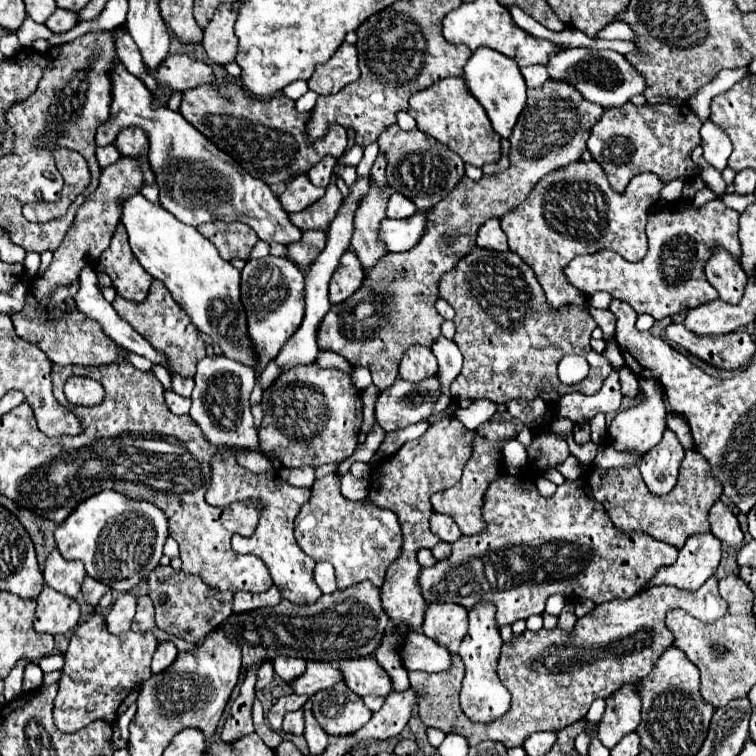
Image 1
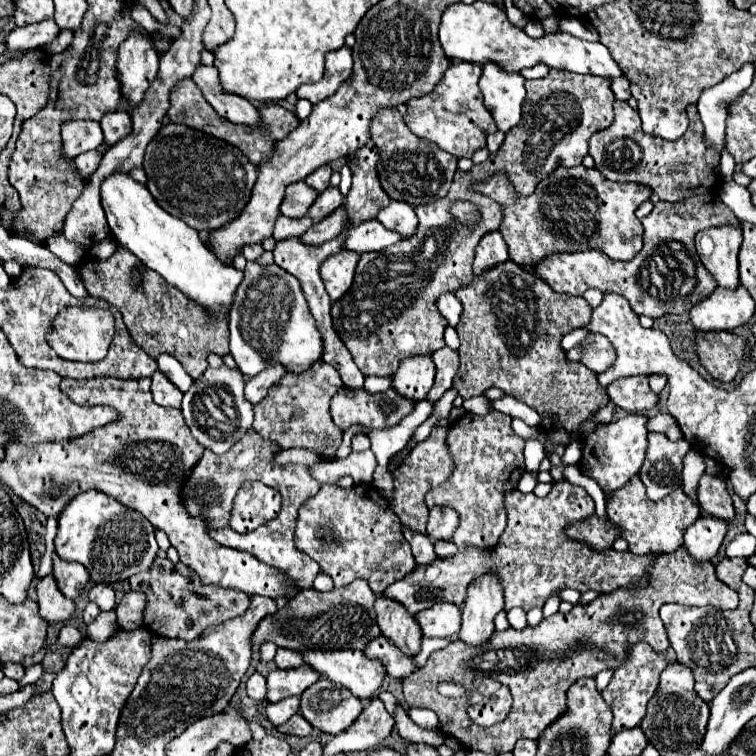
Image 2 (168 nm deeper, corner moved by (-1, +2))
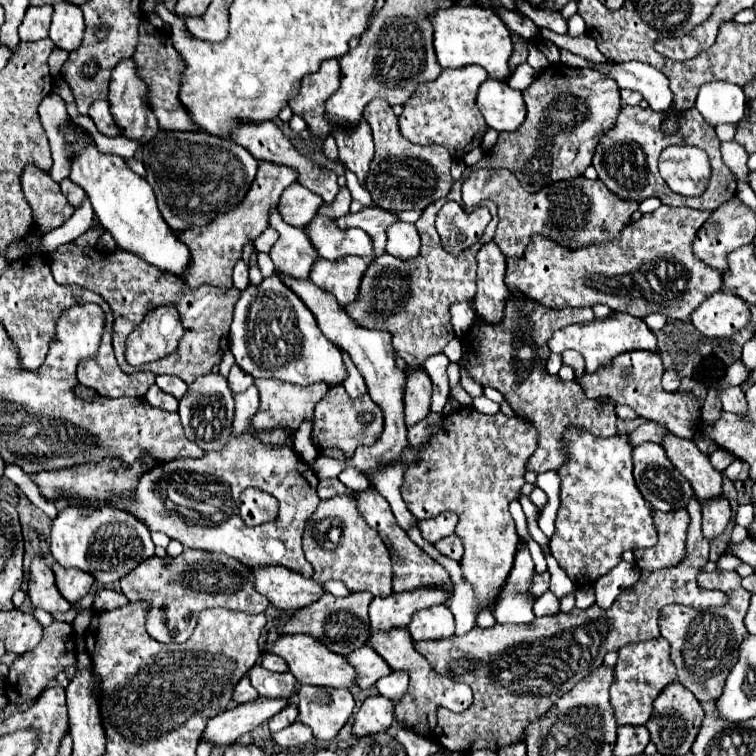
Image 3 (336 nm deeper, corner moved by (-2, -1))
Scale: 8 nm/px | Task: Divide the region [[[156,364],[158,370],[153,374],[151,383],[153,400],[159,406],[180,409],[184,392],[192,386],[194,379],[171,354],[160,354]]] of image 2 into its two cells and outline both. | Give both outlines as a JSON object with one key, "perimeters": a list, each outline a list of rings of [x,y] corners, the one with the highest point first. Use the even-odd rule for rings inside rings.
{"perimeters":[[[[162,353],[156,358],[158,369],[163,372],[174,386],[181,392],[187,392],[193,384],[194,379],[189,376],[188,372],[183,368],[174,356],[171,354]]],[[[159,369],[155,371],[152,377],[151,394],[159,406],[177,409],[182,406],[184,393],[179,391]]]]}

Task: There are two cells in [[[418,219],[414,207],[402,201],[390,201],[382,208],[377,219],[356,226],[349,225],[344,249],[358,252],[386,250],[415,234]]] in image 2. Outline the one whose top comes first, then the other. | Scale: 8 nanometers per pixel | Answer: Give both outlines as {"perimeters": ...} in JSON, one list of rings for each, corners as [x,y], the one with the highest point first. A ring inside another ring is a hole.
{"perimeters":[[[[390,201],[386,208],[382,208],[377,219],[383,226],[395,230],[403,235],[403,239],[415,234],[418,219],[414,207],[402,201]]],[[[371,219],[356,226],[349,225],[344,249],[358,252],[386,250],[403,240],[403,235],[383,226],[379,220]]]]}

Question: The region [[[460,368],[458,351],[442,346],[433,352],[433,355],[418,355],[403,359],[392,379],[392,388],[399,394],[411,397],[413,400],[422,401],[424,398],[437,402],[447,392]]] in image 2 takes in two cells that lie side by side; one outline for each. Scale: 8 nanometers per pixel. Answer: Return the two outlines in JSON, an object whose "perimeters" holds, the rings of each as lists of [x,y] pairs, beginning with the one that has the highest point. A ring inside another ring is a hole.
{"perimeters":[[[[442,346],[430,355],[436,366],[436,376],[431,391],[427,394],[427,400],[437,402],[447,392],[454,380],[455,374],[460,368],[460,357],[458,351]]],[[[430,355],[403,359],[392,379],[392,388],[399,394],[422,401],[427,398],[435,381],[436,366]]]]}

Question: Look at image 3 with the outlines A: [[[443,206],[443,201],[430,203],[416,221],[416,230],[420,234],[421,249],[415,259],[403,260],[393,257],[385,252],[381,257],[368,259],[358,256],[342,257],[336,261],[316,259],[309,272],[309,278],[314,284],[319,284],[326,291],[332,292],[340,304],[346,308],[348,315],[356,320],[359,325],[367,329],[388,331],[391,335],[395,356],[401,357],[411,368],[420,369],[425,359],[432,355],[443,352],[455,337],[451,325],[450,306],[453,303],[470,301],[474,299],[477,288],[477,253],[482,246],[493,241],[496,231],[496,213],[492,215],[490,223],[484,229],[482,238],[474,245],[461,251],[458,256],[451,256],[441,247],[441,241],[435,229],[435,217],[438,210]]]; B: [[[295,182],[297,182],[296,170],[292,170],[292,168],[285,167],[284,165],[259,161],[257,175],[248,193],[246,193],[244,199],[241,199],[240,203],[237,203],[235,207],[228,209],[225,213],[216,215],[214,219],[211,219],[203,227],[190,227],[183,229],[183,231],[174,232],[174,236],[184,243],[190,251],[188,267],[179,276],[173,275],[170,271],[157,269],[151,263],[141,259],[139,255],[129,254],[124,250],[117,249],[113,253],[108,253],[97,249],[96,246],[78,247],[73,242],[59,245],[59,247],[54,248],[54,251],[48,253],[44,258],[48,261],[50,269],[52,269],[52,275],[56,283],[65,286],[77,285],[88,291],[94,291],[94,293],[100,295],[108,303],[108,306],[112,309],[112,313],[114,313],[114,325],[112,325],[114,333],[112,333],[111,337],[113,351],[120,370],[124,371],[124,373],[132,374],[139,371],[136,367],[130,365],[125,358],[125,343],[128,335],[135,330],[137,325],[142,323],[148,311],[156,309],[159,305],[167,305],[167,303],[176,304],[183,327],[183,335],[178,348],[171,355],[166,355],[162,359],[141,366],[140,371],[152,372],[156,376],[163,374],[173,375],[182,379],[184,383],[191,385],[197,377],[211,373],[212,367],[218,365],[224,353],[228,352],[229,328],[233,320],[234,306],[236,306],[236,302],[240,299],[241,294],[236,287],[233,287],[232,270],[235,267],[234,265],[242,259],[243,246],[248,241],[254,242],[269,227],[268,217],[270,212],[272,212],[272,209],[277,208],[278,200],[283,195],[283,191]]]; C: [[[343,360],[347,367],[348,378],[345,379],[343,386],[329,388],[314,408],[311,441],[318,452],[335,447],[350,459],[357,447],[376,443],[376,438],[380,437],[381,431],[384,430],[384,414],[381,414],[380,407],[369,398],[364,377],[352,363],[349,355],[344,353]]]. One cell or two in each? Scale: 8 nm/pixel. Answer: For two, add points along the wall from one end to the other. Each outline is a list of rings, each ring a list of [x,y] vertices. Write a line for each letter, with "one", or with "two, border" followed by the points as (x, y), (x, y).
A: two, border (369, 261), (361, 279), (357, 296), (352, 303), (345, 307)
B: two, border (179, 276), (189, 287), (212, 284), (222, 289), (232, 288)
C: two, border (343, 386), (353, 397), (358, 397), (367, 392)

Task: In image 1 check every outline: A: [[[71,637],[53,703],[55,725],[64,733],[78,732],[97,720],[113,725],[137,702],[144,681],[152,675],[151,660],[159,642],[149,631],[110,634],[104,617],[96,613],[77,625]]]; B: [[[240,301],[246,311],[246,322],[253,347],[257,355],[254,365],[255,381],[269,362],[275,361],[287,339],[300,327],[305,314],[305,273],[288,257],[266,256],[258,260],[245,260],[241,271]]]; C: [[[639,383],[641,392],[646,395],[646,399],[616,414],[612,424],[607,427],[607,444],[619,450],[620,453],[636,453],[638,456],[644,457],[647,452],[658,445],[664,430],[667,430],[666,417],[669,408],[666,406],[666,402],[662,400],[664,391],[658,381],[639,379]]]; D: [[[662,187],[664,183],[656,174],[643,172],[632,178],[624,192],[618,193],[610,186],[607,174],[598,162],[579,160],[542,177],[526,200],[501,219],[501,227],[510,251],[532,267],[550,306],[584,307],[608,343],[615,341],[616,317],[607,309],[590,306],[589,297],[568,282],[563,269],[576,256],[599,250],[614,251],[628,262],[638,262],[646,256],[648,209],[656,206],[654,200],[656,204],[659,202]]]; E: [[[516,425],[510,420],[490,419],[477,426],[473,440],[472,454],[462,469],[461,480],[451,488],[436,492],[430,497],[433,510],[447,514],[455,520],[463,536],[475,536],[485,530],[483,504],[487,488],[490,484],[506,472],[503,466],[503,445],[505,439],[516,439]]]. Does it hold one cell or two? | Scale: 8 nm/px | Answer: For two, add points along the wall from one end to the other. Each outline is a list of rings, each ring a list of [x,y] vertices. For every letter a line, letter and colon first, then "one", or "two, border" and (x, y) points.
A: one
B: one
C: one
D: one
E: one

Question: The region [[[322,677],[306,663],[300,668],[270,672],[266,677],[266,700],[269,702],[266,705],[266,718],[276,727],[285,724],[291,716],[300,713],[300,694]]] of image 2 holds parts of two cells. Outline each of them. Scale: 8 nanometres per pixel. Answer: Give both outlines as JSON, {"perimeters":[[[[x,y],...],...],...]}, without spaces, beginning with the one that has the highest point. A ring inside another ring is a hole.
{"perimeters":[[[[306,663],[300,668],[277,669],[266,677],[266,700],[274,703],[290,696],[300,696],[308,686],[322,680],[322,677],[322,674]]],[[[300,696],[283,698],[280,702],[266,705],[266,718],[278,727],[285,724],[291,716],[300,713]]]]}

